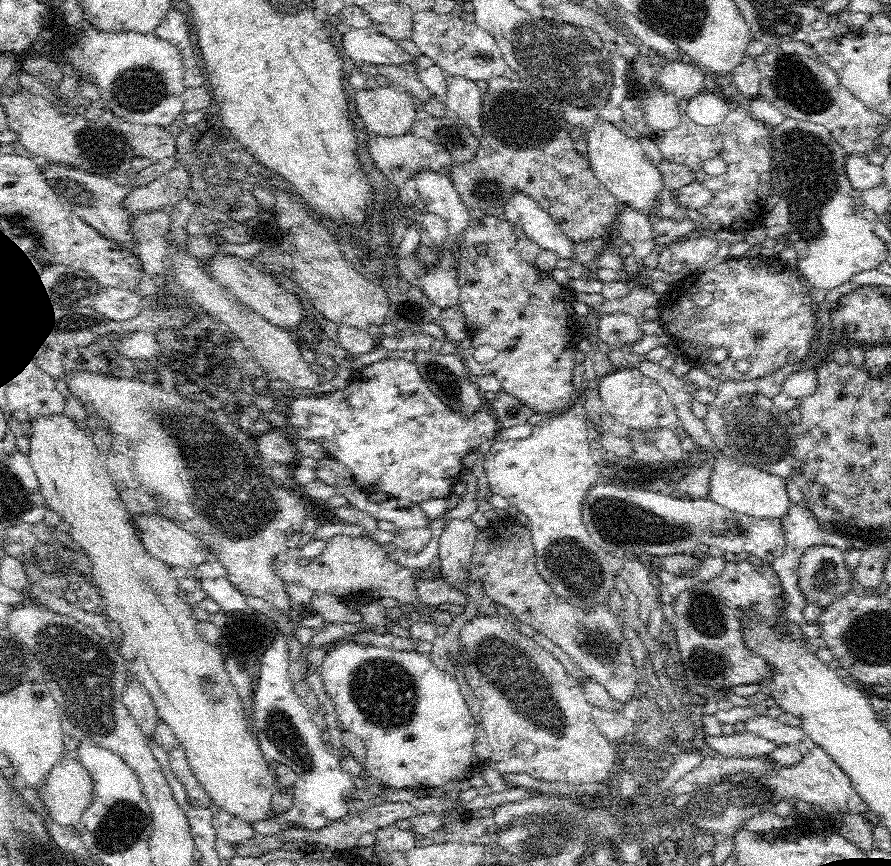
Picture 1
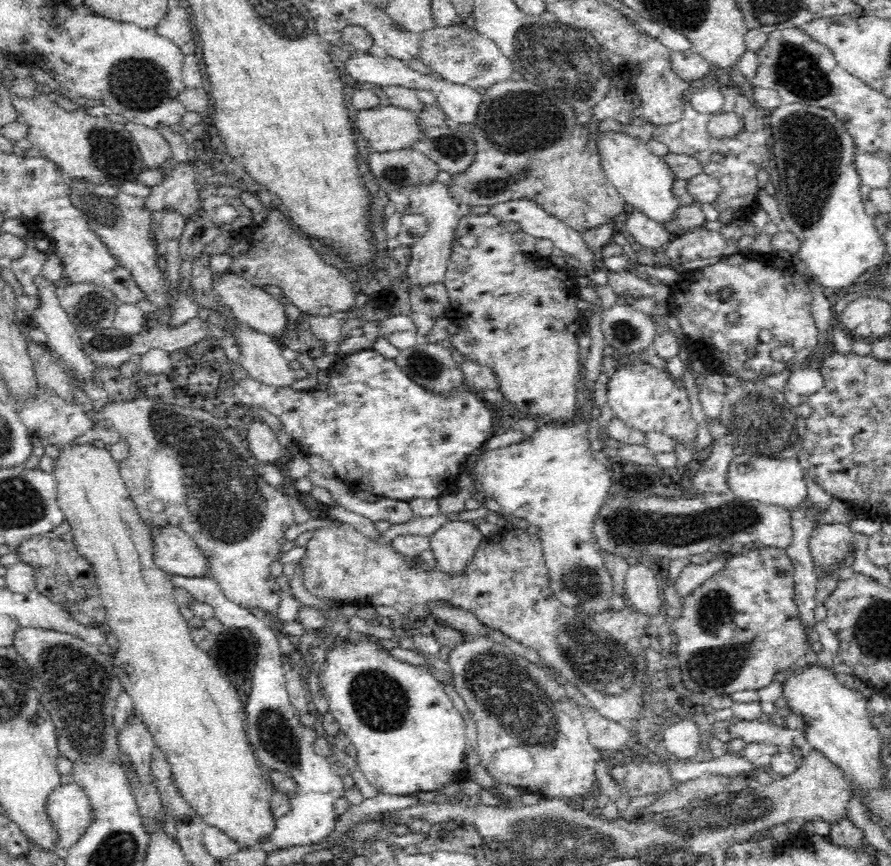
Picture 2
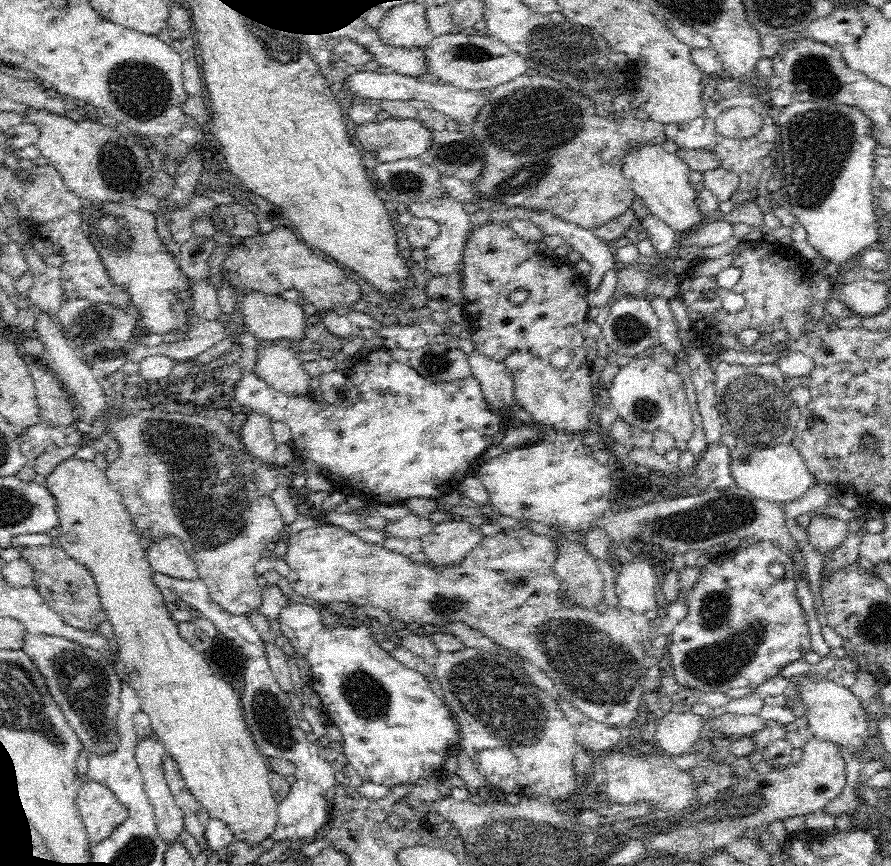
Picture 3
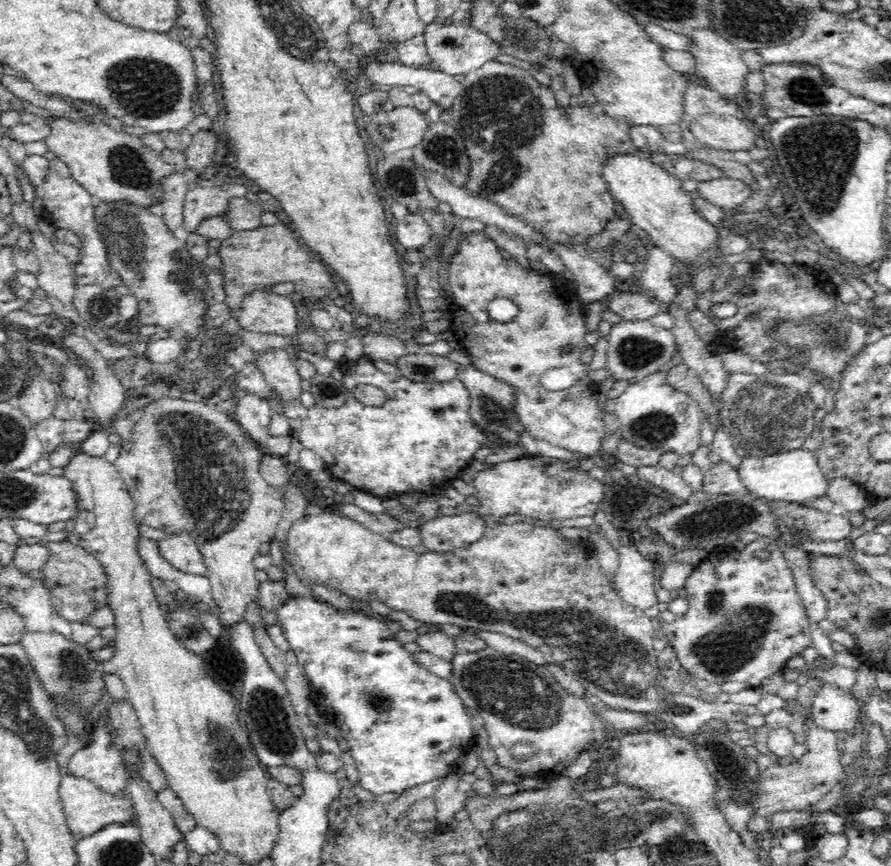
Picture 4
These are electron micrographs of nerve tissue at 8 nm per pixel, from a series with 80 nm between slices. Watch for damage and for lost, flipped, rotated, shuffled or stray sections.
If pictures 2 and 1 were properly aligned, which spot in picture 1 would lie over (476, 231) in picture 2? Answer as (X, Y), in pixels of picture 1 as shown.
(486, 240)

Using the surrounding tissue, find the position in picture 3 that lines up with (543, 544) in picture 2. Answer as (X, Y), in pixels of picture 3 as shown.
(545, 548)

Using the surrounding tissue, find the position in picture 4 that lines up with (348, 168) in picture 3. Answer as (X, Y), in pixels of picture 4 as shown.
(350, 159)

